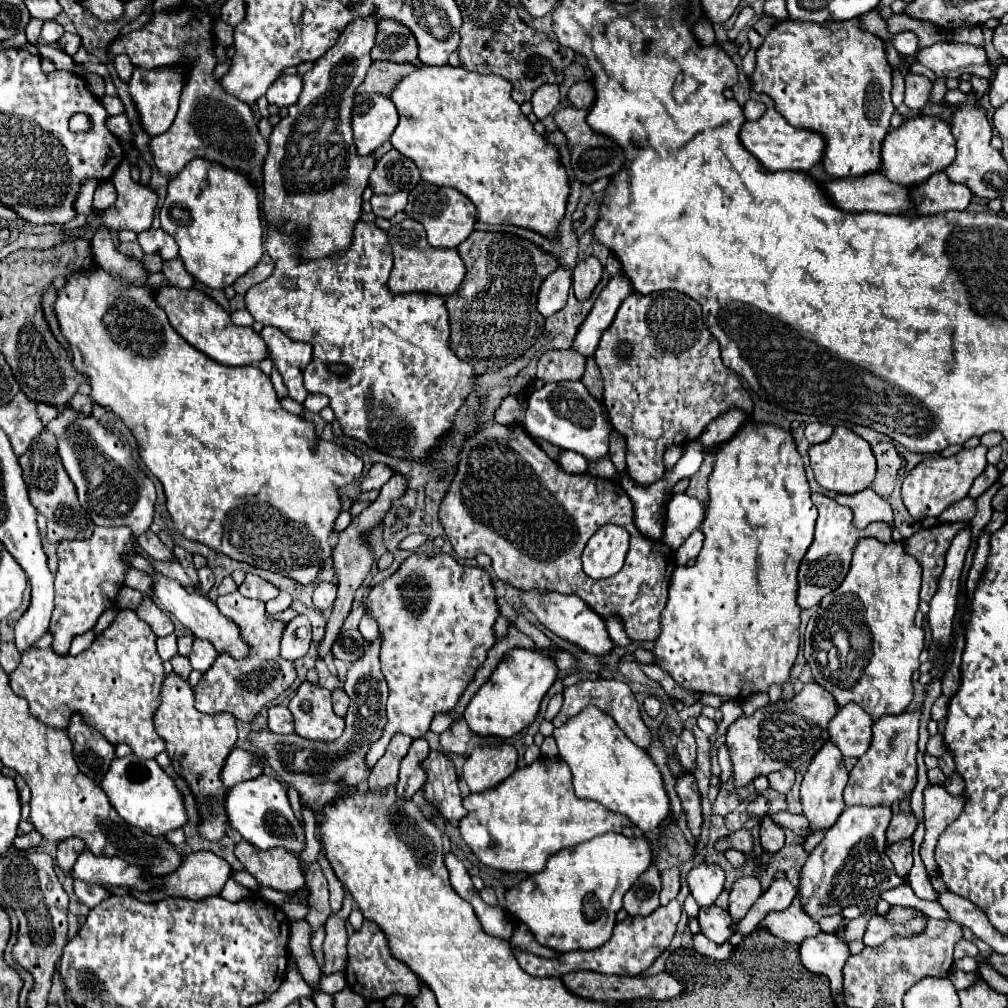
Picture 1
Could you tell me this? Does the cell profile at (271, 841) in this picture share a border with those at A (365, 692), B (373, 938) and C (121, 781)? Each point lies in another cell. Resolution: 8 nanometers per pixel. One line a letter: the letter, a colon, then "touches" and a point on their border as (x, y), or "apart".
A: touches (280, 781)
B: apart
C: apart

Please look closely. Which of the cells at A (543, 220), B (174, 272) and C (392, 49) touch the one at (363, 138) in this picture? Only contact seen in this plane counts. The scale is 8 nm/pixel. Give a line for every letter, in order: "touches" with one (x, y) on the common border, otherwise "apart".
A: touches (398, 115)
B: apart
C: apart

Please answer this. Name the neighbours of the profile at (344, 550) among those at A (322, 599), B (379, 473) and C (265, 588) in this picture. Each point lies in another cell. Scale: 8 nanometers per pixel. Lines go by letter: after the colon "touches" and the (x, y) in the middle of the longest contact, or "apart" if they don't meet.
A: touches (334, 598)
B: touches (386, 482)
C: apart

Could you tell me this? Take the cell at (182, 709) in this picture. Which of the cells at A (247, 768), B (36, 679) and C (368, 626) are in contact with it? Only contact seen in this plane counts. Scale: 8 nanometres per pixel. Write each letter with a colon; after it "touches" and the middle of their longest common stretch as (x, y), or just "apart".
A: touches (223, 767)
B: touches (155, 712)
C: apart

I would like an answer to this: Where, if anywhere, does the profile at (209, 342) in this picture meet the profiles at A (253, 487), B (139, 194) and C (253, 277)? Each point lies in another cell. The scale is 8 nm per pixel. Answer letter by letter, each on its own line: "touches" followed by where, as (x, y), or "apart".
A: touches (191, 344)
B: apart
C: apart

